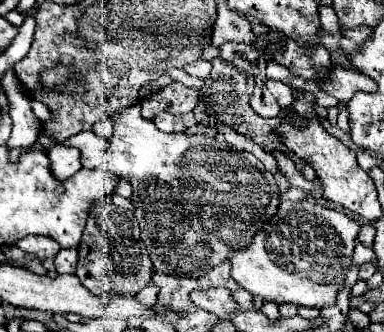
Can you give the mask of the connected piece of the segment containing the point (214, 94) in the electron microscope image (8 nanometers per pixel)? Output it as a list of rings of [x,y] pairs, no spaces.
[[[213,59],[211,65],[213,65],[213,69],[211,69],[209,77],[203,81],[205,83],[203,89],[199,91],[199,99],[203,103],[205,115],[209,117],[209,125],[213,125],[213,127],[225,125],[241,135],[247,135],[247,137],[249,135],[271,135],[273,129],[277,127],[277,123],[281,123],[281,121],[279,121],[279,117],[263,119],[261,115],[257,115],[251,109],[249,99],[251,99],[251,93],[255,87],[253,75],[235,69],[231,63],[225,63],[223,59]]]

